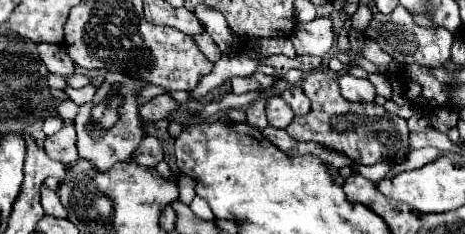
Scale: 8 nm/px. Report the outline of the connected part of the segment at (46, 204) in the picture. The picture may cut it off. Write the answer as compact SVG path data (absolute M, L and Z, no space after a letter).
M42 186L42 208L44 208L44 214L48 214L48 216L68 218L68 210L60 204L58 194L46 186Z

